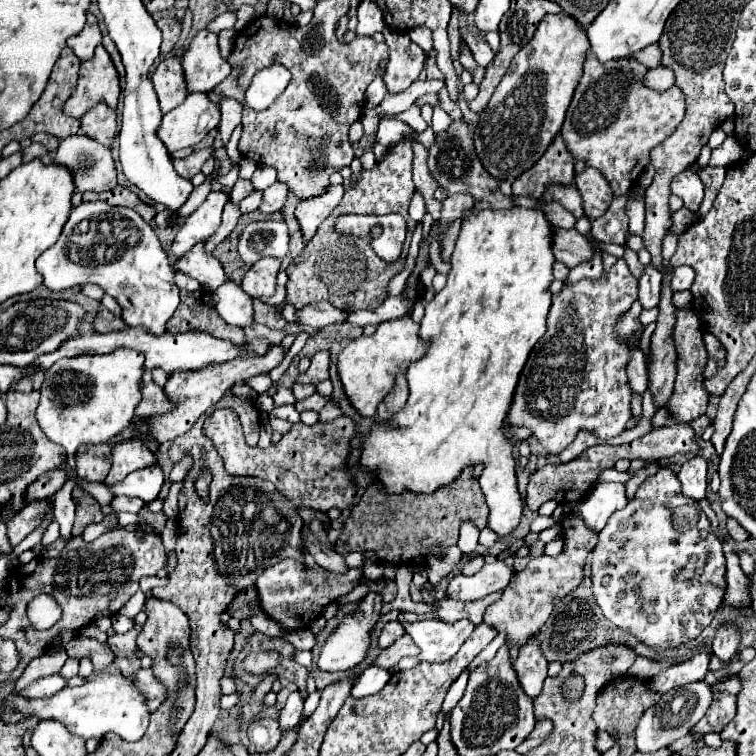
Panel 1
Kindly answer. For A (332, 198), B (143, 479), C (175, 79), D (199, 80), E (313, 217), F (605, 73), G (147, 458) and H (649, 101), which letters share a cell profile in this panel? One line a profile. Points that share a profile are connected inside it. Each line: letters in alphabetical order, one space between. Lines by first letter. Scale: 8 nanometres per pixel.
A E
B
C
D
F H
G

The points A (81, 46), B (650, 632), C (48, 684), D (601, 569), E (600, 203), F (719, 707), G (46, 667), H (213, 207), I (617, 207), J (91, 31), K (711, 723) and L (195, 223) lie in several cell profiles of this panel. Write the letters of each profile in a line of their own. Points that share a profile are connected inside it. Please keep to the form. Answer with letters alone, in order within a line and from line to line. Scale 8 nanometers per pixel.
A J
B D
C
E
F K
G
H L
I

